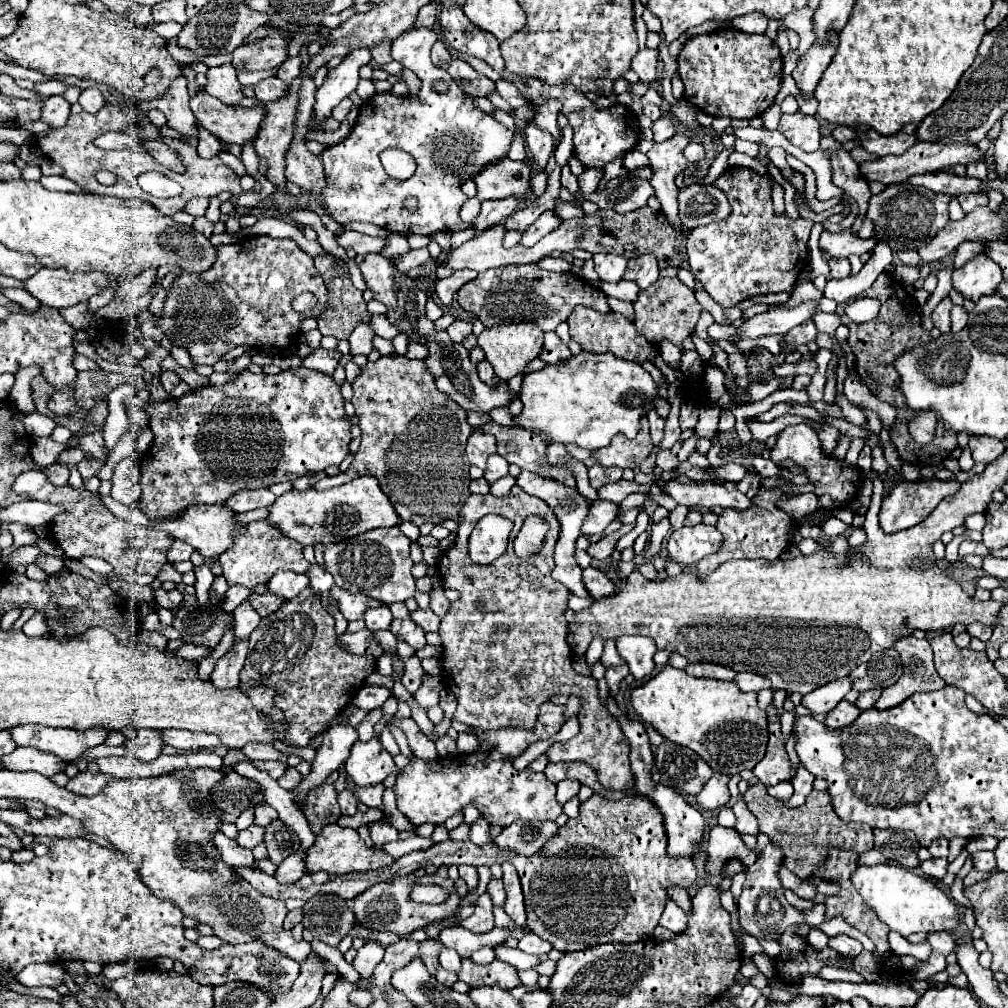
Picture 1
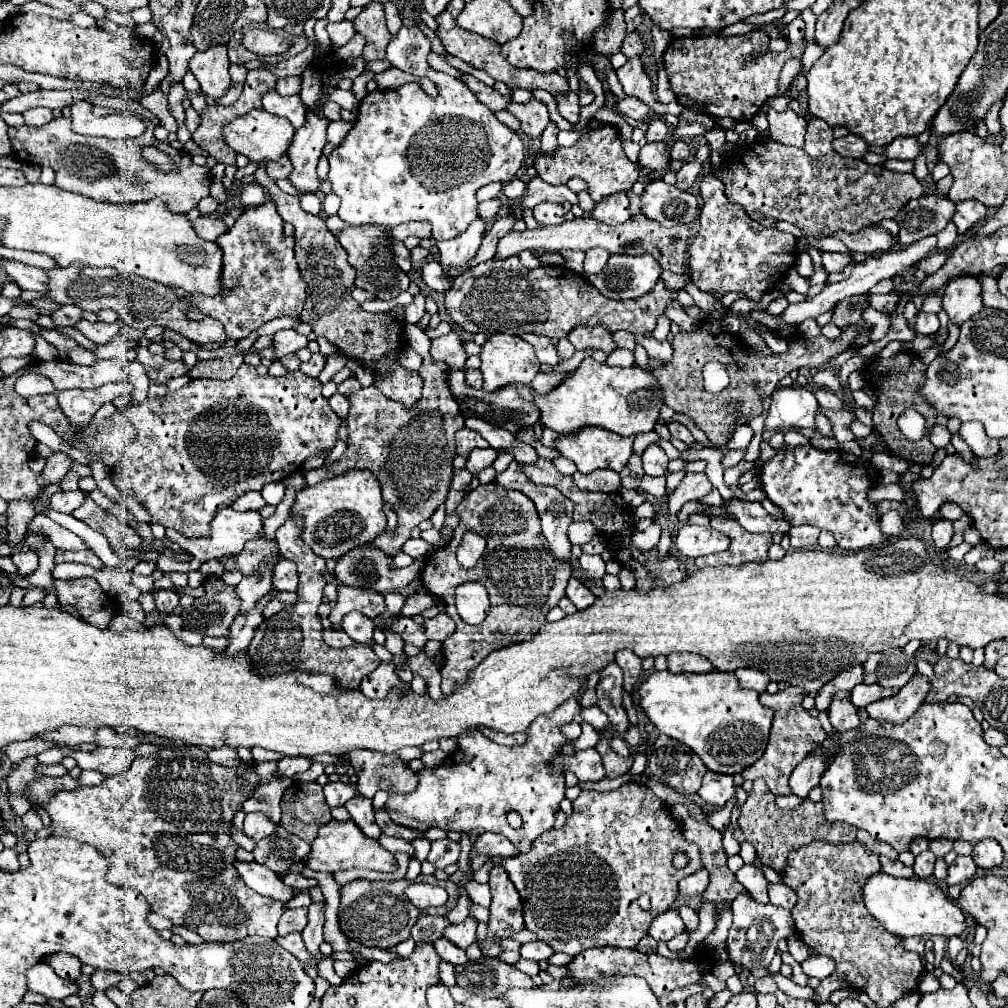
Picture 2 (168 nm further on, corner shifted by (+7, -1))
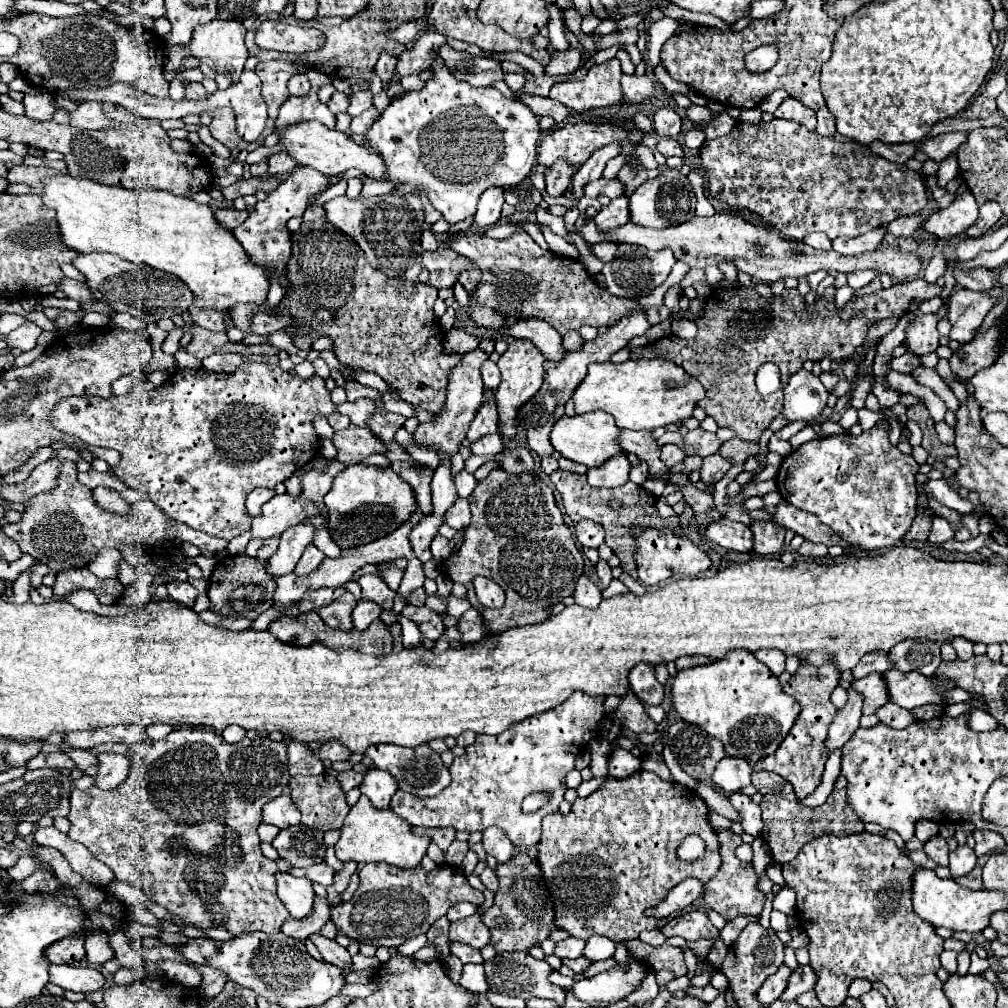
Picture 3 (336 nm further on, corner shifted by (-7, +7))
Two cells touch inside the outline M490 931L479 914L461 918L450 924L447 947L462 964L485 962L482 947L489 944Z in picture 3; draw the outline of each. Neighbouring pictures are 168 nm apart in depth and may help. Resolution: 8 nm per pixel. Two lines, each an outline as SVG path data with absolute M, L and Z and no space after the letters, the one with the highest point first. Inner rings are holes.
M477 913L450 924L448 943L458 941L472 948L482 949L489 944L489 940L489 928Z
M458 941L448 943L447 947L450 949L451 954L462 961L462 964L483 964L483 962L485 962L482 957L481 949L472 948L472 946L467 946L466 944Z

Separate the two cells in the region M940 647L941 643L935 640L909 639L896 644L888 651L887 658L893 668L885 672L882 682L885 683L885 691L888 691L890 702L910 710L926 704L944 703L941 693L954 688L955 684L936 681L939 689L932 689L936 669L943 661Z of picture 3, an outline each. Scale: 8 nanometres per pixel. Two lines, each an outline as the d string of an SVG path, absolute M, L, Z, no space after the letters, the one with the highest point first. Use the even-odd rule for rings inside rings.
M909 639L896 644L887 653L889 663L899 672L920 672L923 676L934 679L936 669L942 664L941 643L927 639Z
M895 668L885 672L882 682L885 683L885 691L888 691L889 701L910 710L926 704L944 703L941 693L955 687L953 682L936 681L939 689L934 691L933 678L915 671L899 672Z

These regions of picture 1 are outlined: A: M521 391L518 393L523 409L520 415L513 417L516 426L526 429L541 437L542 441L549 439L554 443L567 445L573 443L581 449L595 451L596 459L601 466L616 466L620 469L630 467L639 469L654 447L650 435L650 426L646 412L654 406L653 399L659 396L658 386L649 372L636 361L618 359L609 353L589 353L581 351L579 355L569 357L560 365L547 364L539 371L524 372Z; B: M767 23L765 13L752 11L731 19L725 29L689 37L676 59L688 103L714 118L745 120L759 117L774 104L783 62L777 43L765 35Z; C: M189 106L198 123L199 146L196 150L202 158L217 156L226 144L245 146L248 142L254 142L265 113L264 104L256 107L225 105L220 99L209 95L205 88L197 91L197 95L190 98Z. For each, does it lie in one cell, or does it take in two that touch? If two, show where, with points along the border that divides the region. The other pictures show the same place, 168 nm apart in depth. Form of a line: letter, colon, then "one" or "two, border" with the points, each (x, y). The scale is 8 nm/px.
A: two, border (645, 413), (639, 419), (639, 430), (632, 438), (618, 433), (608, 445), (595, 452)
B: two, border (729, 26), (745, 32), (764, 34)
C: two, border (198, 126), (206, 128), (223, 146)

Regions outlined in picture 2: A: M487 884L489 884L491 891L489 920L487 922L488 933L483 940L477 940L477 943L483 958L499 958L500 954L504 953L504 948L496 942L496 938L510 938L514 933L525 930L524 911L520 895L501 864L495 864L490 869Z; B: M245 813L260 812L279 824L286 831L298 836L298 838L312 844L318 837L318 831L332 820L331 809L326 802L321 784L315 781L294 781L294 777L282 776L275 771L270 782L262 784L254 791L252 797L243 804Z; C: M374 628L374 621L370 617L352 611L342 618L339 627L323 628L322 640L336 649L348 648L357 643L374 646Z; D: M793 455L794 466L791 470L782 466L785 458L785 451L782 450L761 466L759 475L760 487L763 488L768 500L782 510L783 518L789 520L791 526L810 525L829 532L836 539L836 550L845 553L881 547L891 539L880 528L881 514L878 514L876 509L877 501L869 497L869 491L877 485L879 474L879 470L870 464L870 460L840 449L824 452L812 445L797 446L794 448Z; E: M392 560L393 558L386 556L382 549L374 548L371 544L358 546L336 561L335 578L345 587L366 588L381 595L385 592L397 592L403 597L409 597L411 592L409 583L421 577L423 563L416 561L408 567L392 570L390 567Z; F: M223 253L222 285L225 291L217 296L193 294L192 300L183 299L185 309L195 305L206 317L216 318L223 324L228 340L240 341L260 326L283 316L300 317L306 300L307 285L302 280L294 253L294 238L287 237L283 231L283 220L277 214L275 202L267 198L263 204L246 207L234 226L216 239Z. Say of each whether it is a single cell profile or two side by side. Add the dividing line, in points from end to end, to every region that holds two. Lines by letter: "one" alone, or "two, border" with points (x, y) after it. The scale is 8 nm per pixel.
A: one
B: two, border (294, 782), (281, 796), (279, 823)
C: two, border (339, 627), (348, 635), (356, 643)
D: one
E: one
F: one

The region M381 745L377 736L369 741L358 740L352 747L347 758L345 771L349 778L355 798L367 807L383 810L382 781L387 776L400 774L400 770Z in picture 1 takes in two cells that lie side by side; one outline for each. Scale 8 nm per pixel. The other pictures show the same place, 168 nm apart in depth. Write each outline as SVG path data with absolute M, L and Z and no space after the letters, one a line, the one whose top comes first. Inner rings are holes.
M377 736L369 741L358 740L351 747L349 758L344 764L351 785L374 786L382 783L387 776L398 776L400 770L389 754Z
M376 783L374 786L358 787L353 786L355 798L358 799L358 802L364 803L367 807L378 808L383 810L383 788L382 783Z

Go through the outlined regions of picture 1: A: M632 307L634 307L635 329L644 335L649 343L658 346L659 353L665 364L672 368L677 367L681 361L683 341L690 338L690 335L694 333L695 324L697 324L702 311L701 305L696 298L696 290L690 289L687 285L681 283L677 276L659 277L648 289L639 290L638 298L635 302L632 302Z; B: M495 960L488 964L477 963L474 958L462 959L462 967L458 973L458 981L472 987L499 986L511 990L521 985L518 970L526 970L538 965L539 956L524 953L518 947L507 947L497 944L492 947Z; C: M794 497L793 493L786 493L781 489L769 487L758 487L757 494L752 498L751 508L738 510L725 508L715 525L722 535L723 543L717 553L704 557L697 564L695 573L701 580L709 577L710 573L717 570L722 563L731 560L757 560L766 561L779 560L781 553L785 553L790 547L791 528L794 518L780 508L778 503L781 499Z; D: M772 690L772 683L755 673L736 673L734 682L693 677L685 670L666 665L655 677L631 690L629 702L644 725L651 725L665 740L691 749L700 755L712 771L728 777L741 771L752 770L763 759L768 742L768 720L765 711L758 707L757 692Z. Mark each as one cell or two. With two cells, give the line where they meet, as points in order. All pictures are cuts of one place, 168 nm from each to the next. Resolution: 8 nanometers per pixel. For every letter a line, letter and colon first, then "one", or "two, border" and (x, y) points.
A: two, border (657, 345), (666, 339), (681, 348)
B: two, border (496, 958), (508, 962), (517, 970)
C: one
D: two, border (734, 681), (742, 690), (756, 692)

